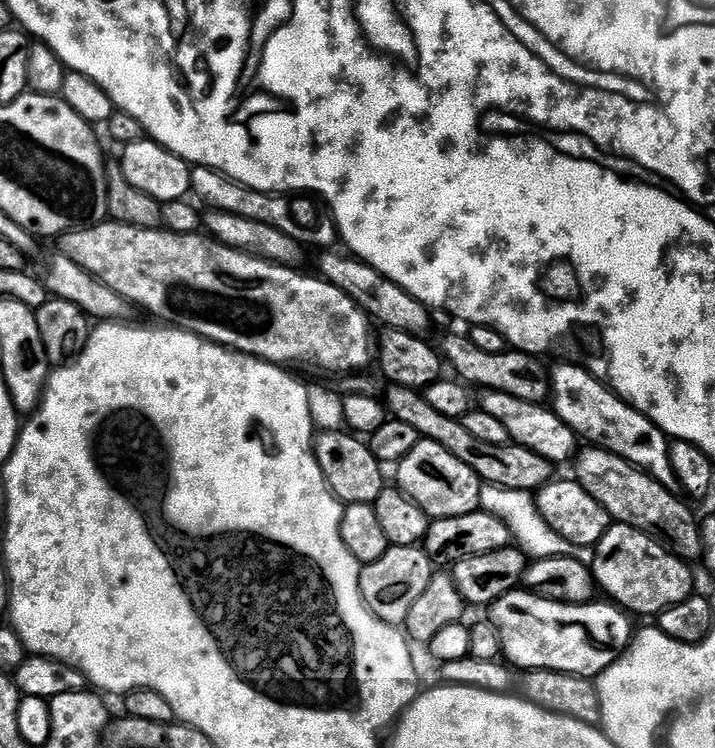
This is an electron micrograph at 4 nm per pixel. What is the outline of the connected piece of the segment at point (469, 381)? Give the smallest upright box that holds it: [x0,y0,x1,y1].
[442,335,552,404]

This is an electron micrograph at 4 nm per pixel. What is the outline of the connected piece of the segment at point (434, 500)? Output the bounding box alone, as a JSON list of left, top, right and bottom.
[395,439,482,520]

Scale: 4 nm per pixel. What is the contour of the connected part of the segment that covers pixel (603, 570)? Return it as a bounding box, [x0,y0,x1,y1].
[591,523,693,617]

